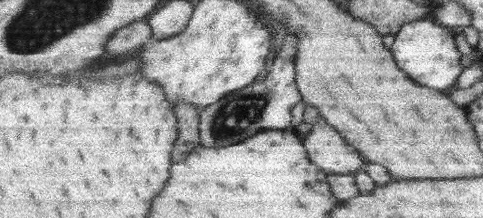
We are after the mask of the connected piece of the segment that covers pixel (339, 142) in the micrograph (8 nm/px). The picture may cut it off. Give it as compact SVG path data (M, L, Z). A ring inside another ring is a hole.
M321 118L304 138L310 159L327 174L356 174L364 169L366 160L333 125Z

